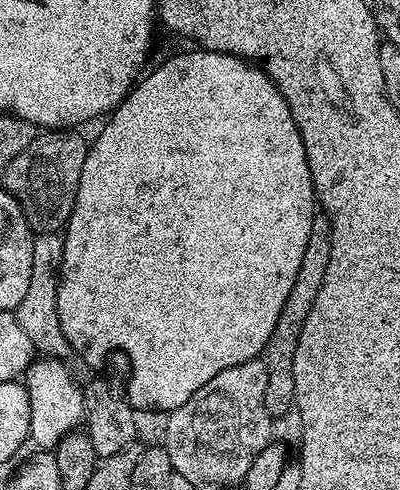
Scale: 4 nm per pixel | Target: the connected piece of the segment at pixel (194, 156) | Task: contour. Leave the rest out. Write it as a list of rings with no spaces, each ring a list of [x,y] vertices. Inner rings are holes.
[[[204,49],[192,50],[163,60],[149,76],[146,74],[144,77],[138,78],[122,103],[104,120],[104,123],[106,122],[105,128],[98,133],[97,140],[92,140],[89,143],[89,152],[83,161],[83,177],[79,177],[79,193],[75,197],[75,209],[63,231],[65,248],[63,249],[61,280],[59,281],[59,293],[57,294],[59,325],[63,325],[63,337],[67,337],[67,341],[72,345],[73,355],[77,357],[81,355],[81,359],[85,363],[101,363],[105,358],[106,362],[114,353],[120,353],[129,358],[127,398],[133,406],[134,412],[137,413],[149,411],[152,407],[157,411],[162,411],[162,413],[174,411],[179,405],[186,403],[200,387],[207,385],[207,381],[211,381],[211,377],[215,377],[215,373],[223,373],[223,369],[243,365],[247,361],[258,358],[264,352],[267,341],[271,337],[271,329],[275,329],[275,321],[279,321],[279,313],[283,313],[283,301],[287,301],[287,293],[291,293],[291,285],[295,285],[295,273],[299,273],[299,264],[303,262],[303,249],[307,249],[307,237],[311,237],[311,221],[315,214],[311,169],[307,165],[307,153],[303,145],[303,137],[291,117],[291,109],[287,105],[287,101],[281,96],[277,86],[269,79],[269,75],[262,71],[260,66],[240,59],[237,55],[224,55],[218,51]]]

